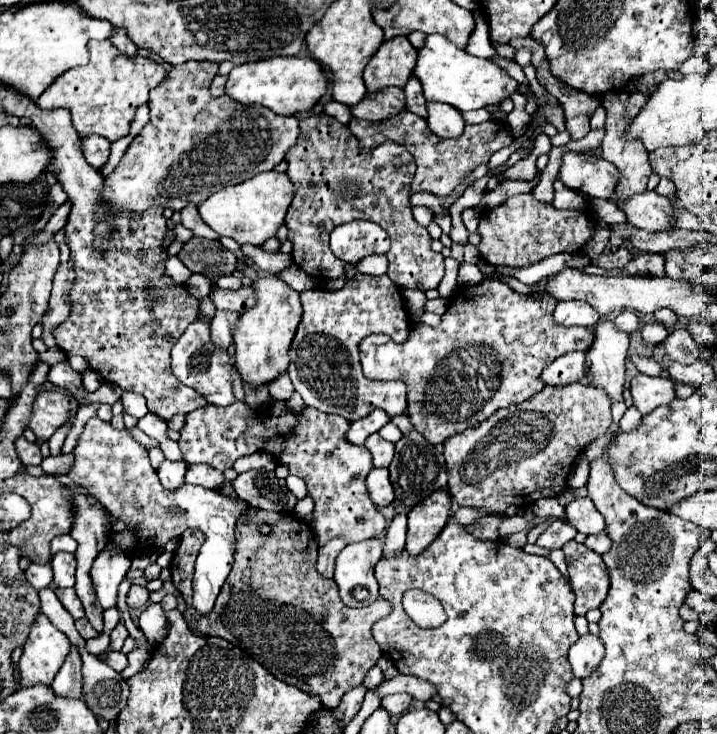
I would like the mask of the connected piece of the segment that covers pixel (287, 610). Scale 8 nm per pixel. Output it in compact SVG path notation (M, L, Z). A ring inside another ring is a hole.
M251 509L249 517L243 517L237 525L237 543L235 543L235 561L229 573L229 579L225 581L215 607L211 611L211 615L195 615L195 609L191 605L191 597L193 597L193 587L191 587L191 575L193 575L193 567L195 567L195 559L199 553L199 545L201 539L197 539L199 535L183 535L179 539L179 547L173 555L171 561L171 581L177 587L177 591L183 595L185 603L187 603L187 611L185 611L185 619L189 623L193 623L197 627L197 631L201 635L211 635L211 637L221 637L233 645L237 645L239 649L243 649L247 655L251 655L257 663L261 663L267 671L271 671L277 679L299 687L301 691L307 691L309 695L319 695L323 705L327 709L335 709L341 703L343 693L347 693L349 689L361 685L361 681L365 679L367 671L377 663L377 659L381 657L381 649L375 643L373 635L371 635L371 625L381 619L383 615L389 615L387 603L383 603L383 599L377 599L375 603L371 603L371 607L363 607L363 609L353 609L343 605L337 585L335 581L323 579L317 569L317 539L311 531L311 527L307 527L307 523L299 521L293 513L265 513L259 509ZM257 523L269 523L273 527L271 535L261 535Z

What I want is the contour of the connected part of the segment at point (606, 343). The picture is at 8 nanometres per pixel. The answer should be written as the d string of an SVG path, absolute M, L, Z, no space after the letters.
M603 321L595 325L595 341L591 349L587 351L587 371L585 375L589 377L589 383L597 389L603 389L611 403L623 401L623 383L625 383L625 357L629 349L629 337L623 331L617 331L611 321Z

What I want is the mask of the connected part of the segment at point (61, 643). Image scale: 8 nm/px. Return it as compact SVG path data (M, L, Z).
M39 613L37 621L31 625L31 633L19 661L19 685L49 685L69 651L71 643L67 635L61 633L43 613Z

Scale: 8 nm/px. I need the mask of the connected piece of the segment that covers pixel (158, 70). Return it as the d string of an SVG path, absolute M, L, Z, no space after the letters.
M91 41L89 51L91 61L85 67L73 67L55 79L37 103L41 109L69 109L73 115L73 127L81 137L101 135L113 143L129 135L137 107L149 101L149 91L167 79L167 71L153 59L141 55L125 57L111 41Z

